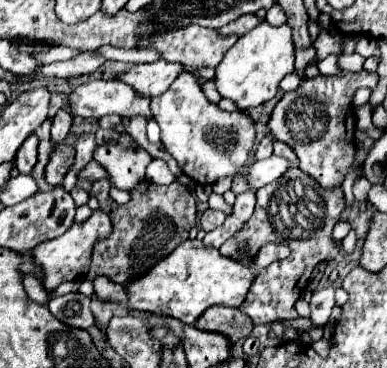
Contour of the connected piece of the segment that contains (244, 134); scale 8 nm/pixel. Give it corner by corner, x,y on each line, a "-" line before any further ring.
183,71
175,79
173,87
167,93
151,99
151,113
153,113
155,121
161,127
161,143
165,145
167,153
177,161
179,169
187,177
191,177
193,181
197,181
201,185
213,185
213,183
217,183
219,179
225,179
225,177
235,179
241,173
241,169
247,163
247,159
249,159
249,151
253,149
255,133
257,133
255,131
255,121
251,119
251,115
241,111
241,109
231,111
231,113
221,111
215,103
211,103
203,95
197,77
193,73
189,73
189,71

